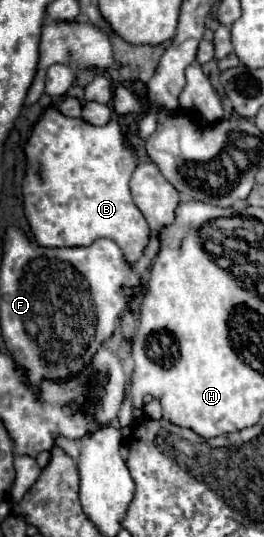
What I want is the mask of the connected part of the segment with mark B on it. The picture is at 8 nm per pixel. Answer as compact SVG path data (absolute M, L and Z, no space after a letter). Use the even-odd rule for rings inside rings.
M48 107L30 133L26 159L24 211L38 245L86 247L100 237L108 237L122 249L128 263L142 255L150 229L130 199L128 181L136 169L136 159L116 119L94 127L82 119L64 117L56 107Z

